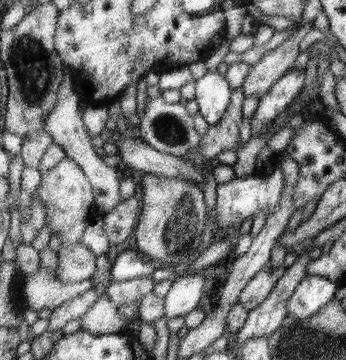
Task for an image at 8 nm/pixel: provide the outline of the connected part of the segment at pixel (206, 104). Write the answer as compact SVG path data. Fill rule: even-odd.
M208 71L195 79L195 100L200 114L208 124L218 124L228 108L233 90L218 71Z

